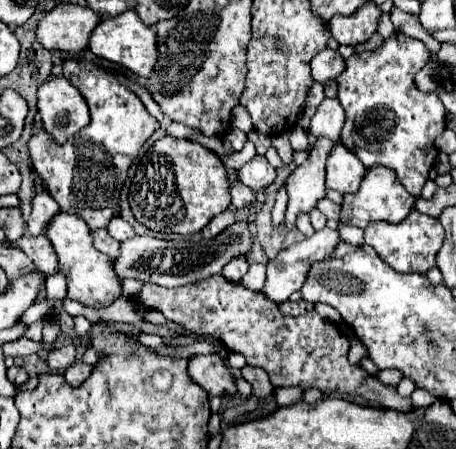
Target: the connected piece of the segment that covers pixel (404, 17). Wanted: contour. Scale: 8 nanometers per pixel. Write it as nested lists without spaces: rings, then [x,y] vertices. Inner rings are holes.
[[[392,7],[392,11],[390,11],[390,21],[394,23],[396,31],[400,31],[400,33],[404,33],[404,35],[408,35],[408,37],[416,37],[416,39],[424,41],[424,43],[428,45],[428,49],[432,51],[432,55],[440,49],[440,43],[438,43],[432,35],[428,35],[428,33],[422,29],[422,25],[420,25],[420,21],[418,21],[416,15],[410,15],[410,13],[400,11],[398,7]]]

